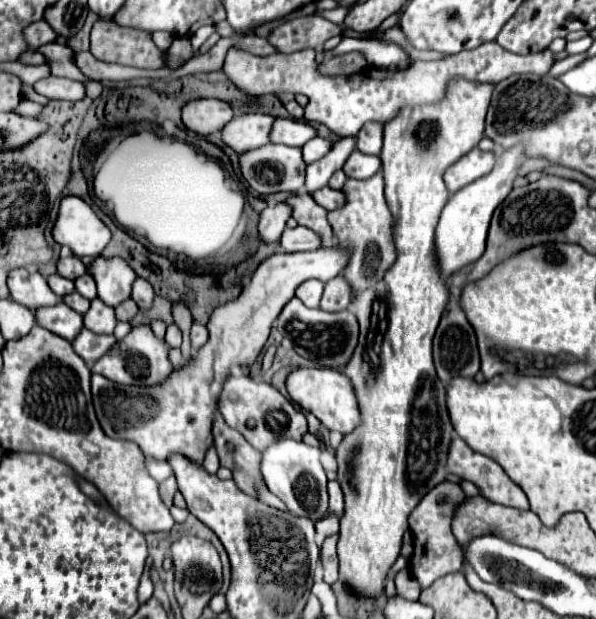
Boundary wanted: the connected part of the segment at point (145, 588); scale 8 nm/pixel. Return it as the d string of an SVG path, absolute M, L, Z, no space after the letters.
M148 559L148 563L146 563L146 571L144 571L144 575L142 575L142 581L140 581L140 589L138 589L138 601L140 601L140 603L146 603L146 601L152 597L150 567L152 567L152 559Z

